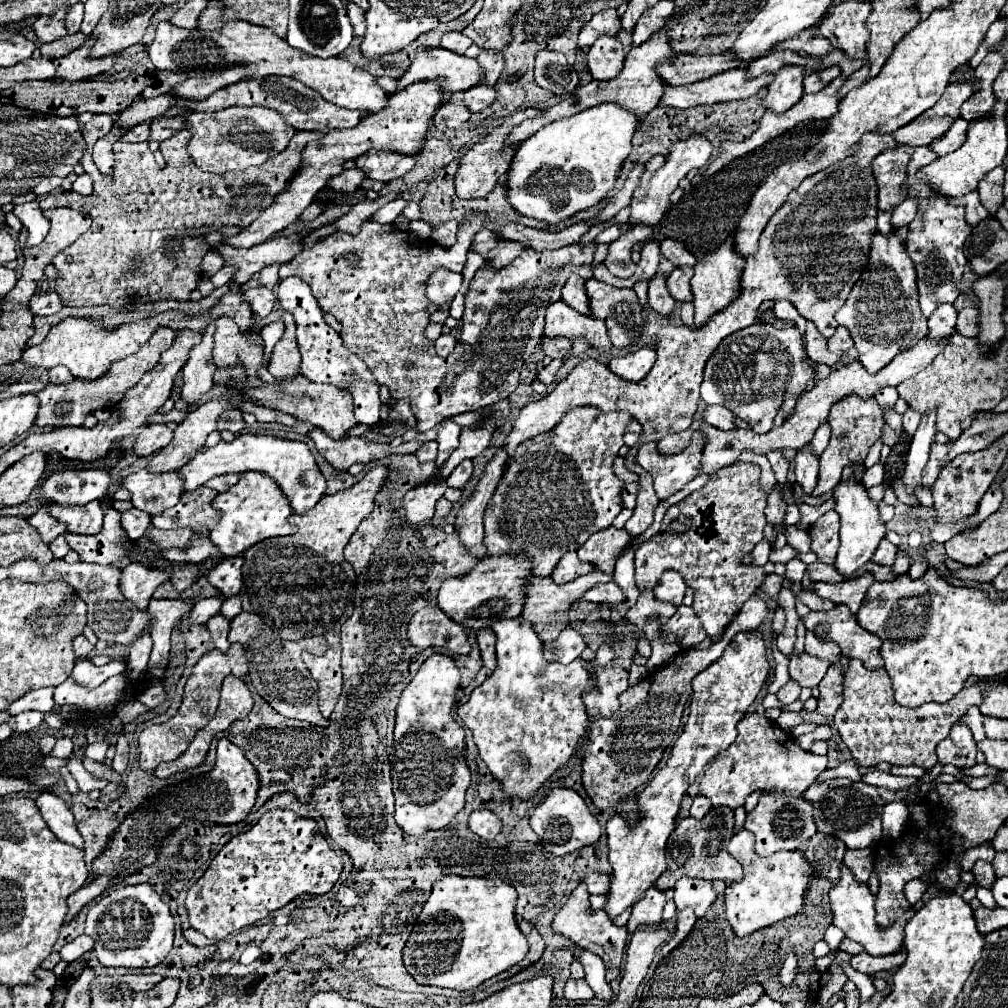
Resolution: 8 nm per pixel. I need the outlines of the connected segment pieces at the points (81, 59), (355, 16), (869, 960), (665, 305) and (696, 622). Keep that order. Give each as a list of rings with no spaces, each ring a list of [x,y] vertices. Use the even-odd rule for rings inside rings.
[[[86,41],[82,47],[68,53],[66,57],[54,59],[54,65],[56,65],[54,81],[60,81],[60,83],[80,81],[80,79],[96,77],[100,73],[112,73],[112,67],[116,63],[118,53],[110,53],[100,59],[90,59],[88,55],[90,55],[92,47],[94,47],[94,41]]]
[[[350,5],[348,7],[348,17],[350,17],[350,23],[354,27],[354,37],[364,37],[366,33],[366,27],[364,27],[364,11],[358,9],[358,5]]]
[[[904,947],[892,955],[884,955],[884,957],[872,957],[868,955],[866,951],[854,955],[850,959],[850,965],[860,971],[860,973],[866,973],[866,975],[872,975],[872,973],[878,973],[878,971],[888,971],[888,969],[896,969],[902,965],[902,961],[906,961],[906,951]]]
[[[662,275],[652,277],[650,287],[648,287],[648,305],[652,311],[660,313],[662,317],[672,315],[676,301],[670,297],[670,293],[666,289],[666,277],[662,277]]]
[[[682,605],[676,611],[676,615],[666,623],[664,631],[674,633],[678,637],[678,645],[682,645],[682,647],[692,647],[708,637],[698,615],[694,613],[694,609],[686,607],[686,605]]]

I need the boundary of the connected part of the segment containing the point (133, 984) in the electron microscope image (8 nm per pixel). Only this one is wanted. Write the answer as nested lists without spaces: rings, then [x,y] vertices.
[[[126,975],[124,981],[130,985],[132,991],[150,991],[156,983],[162,981],[160,975]]]

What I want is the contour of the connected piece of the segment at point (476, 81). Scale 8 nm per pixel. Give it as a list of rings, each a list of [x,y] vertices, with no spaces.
[[[442,47],[420,49],[406,75],[398,79],[398,89],[416,81],[430,81],[434,77],[442,77],[446,81],[444,93],[456,93],[480,85],[484,73],[480,63],[476,59],[468,59],[466,55],[450,53]]]

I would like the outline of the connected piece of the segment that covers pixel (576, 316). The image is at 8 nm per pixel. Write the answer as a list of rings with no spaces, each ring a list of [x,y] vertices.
[[[556,301],[554,305],[548,305],[544,335],[550,339],[566,337],[570,341],[586,339],[590,341],[590,347],[598,349],[600,353],[608,353],[612,349],[610,337],[602,321],[574,311],[564,301]]]

